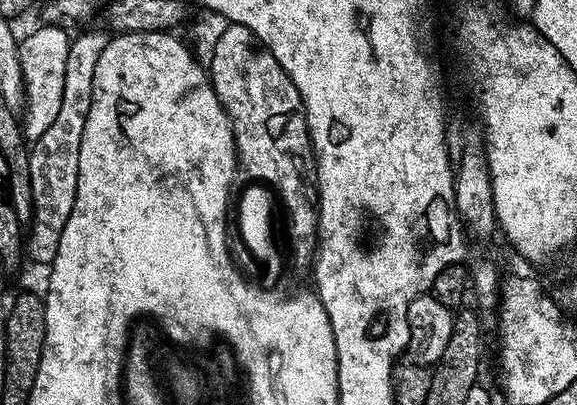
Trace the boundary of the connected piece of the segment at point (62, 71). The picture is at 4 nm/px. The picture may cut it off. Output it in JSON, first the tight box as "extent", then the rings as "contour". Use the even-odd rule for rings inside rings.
{"extent":[19,24,70,142],"contour":[[[41,24],[28,38],[19,42],[22,79],[24,80],[24,108],[22,110],[22,128],[29,142],[34,142],[54,124],[58,110],[62,107],[62,83],[66,81],[66,55],[70,37],[67,32],[53,25]]]}

